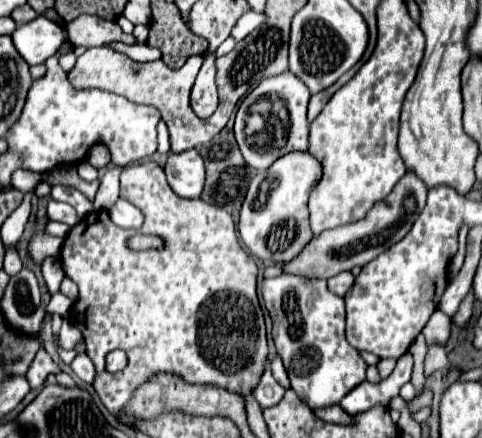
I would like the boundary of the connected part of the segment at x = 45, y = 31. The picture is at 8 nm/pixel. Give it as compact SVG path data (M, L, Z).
M37 16L35 20L17 26L11 34L11 40L21 58L29 66L35 66L57 54L63 42L63 30L57 22L51 22L45 16Z

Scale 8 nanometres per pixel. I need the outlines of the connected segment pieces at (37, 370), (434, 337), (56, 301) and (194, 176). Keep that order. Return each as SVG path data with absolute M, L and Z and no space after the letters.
M41 348L39 352L37 352L37 356L35 356L35 360L31 362L31 366L29 366L29 370L27 370L27 380L29 380L29 384L31 384L31 388L41 388L43 386L43 382L45 382L45 378L51 374L51 372L57 372L59 370L59 366L51 360L51 356Z
M437 310L431 316L431 320L427 322L427 326L423 328L423 336L427 340L427 346L431 346L431 344L445 346L451 336L451 318L445 312Z
M57 292L57 294L53 294L53 296L51 296L51 302L47 304L47 312L57 312L57 314L61 314L61 316L65 318L65 316L69 314L71 306L73 306L73 300L71 300L71 298L67 298L65 294Z
M197 150L169 154L165 174L171 190L181 198L199 198L205 186L205 166Z

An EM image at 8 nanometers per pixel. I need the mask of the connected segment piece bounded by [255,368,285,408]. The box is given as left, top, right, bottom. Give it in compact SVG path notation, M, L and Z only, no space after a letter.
M267 368L261 382L259 382L259 386L257 386L257 390L255 390L257 402L261 404L261 408L269 408L269 406L277 404L283 398L283 394L285 394L285 388L281 388L275 382L275 378L271 376L271 370Z

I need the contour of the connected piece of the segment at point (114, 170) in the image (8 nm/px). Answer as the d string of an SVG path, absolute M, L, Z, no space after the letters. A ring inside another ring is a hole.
M109 166L105 170L99 192L93 200L93 210L109 210L117 202L117 198L119 198L119 174L121 174L121 168L117 168L117 166Z

